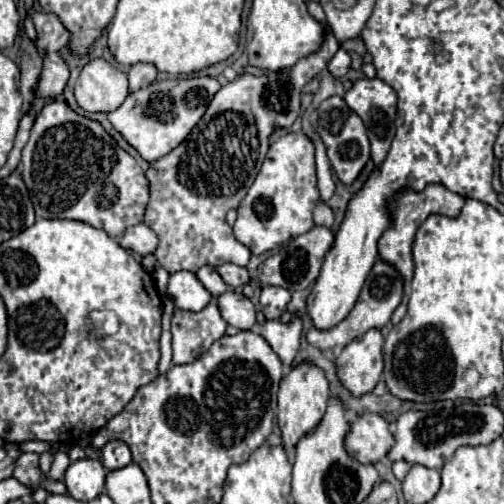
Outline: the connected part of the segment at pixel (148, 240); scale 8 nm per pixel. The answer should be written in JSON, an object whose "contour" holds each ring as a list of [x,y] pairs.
{"contour":[[[135,225],[135,227],[129,227],[125,231],[125,235],[119,239],[119,245],[125,247],[125,249],[131,249],[133,253],[145,257],[149,253],[153,253],[159,245],[159,239],[157,235],[147,227],[147,225]]]}

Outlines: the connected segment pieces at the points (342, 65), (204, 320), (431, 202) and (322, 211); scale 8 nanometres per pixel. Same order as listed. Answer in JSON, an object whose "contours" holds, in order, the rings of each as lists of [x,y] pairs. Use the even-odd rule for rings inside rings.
{"contours":[[[[339,49],[339,51],[333,55],[333,59],[329,61],[329,73],[331,73],[333,77],[343,77],[343,75],[349,71],[349,67],[351,67],[351,59],[349,59],[349,55],[345,53],[345,49]]],[[[211,299],[211,303],[197,313],[175,309],[171,317],[173,363],[183,365],[195,361],[211,347],[213,341],[223,337],[225,327],[227,323],[221,317],[215,299]]],[[[439,183],[427,185],[419,193],[411,191],[411,189],[399,191],[395,195],[393,203],[391,203],[391,225],[379,239],[379,255],[381,255],[381,259],[395,265],[397,271],[401,273],[401,277],[405,279],[405,283],[409,283],[411,277],[413,277],[413,253],[411,253],[411,247],[413,247],[417,227],[433,213],[441,213],[441,215],[447,215],[447,217],[459,215],[463,203],[465,203],[465,197],[449,191],[447,187],[443,187]]],[[[319,201],[315,211],[313,211],[313,219],[315,219],[315,225],[323,225],[323,227],[331,227],[333,225],[333,211],[327,203]]]]}

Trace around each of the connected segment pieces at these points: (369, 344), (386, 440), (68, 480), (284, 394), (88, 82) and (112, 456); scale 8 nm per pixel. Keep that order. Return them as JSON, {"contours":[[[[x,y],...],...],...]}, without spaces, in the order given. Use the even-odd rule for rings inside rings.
{"contours":[[[[369,329],[365,335],[345,345],[337,357],[337,375],[353,395],[373,391],[383,373],[383,335],[379,329]]],[[[363,413],[353,425],[345,439],[345,447],[351,457],[359,463],[381,461],[393,447],[395,439],[389,423],[377,413]]],[[[99,459],[73,461],[65,471],[65,485],[73,499],[93,501],[105,487],[105,467]]],[[[301,361],[289,373],[283,375],[277,399],[279,399],[277,423],[279,423],[281,435],[283,435],[283,443],[285,443],[285,449],[293,449],[295,443],[303,435],[307,435],[307,431],[315,429],[315,423],[319,423],[319,419],[323,417],[323,411],[327,409],[329,383],[325,379],[325,373],[311,361]]],[[[91,59],[75,83],[77,103],[85,111],[109,113],[127,97],[127,75],[105,59]]],[[[107,441],[101,449],[101,457],[103,457],[105,467],[111,471],[131,463],[131,451],[129,451],[127,443],[123,443],[123,441]]]]}

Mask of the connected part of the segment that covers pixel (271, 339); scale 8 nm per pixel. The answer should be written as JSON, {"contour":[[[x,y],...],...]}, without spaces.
{"contour":[[[295,317],[289,323],[267,321],[261,335],[279,355],[281,363],[285,367],[291,367],[291,363],[299,351],[299,345],[301,345],[301,331],[303,331],[303,321],[299,317]]]}

